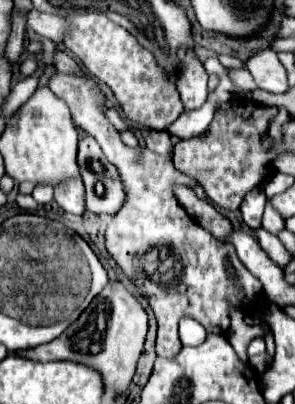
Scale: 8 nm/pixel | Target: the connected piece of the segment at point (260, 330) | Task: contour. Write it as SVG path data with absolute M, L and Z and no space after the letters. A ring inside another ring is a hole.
M233 308L231 310L231 328L229 328L229 342L233 344L237 356L244 362L248 363L247 347L251 342L251 338L255 338L265 334L263 326L247 326L241 318L241 310Z

